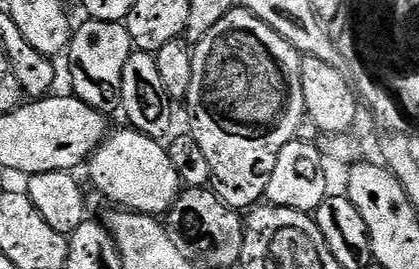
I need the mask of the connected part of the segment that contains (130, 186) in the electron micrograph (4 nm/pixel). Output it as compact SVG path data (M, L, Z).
M129 126L123 128L123 132L111 131L90 157L90 180L98 187L99 194L107 196L114 203L111 205L119 209L143 212L145 216L155 218L165 217L184 188L172 167L172 158L168 158L165 147L159 141Z

